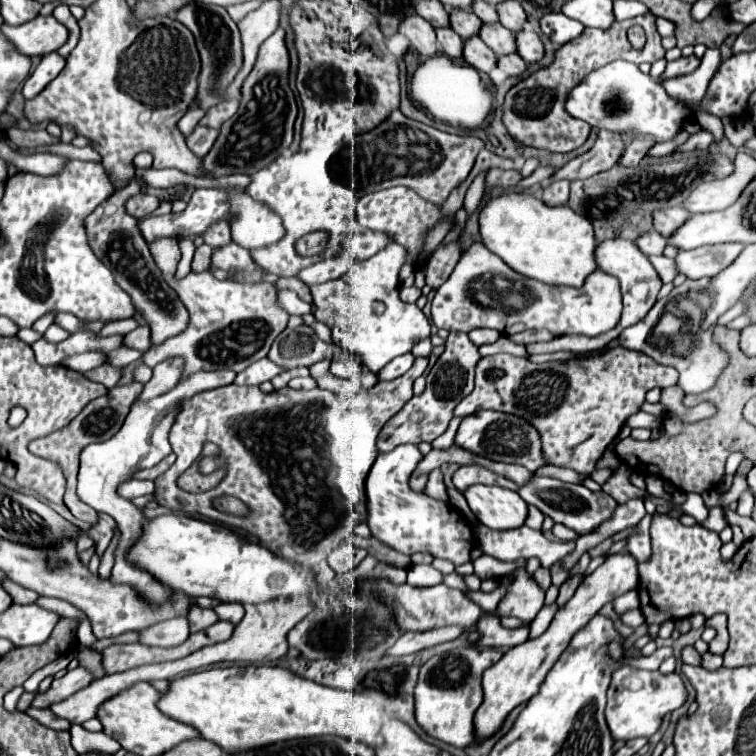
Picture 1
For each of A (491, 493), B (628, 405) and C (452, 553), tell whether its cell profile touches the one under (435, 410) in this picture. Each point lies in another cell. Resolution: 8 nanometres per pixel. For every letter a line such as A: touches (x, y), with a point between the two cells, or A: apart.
A: apart
B: touches (473, 387)
C: touches (398, 446)

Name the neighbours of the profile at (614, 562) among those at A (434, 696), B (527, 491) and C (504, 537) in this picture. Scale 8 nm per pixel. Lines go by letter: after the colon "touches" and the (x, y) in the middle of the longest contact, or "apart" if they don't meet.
A: touches (482, 694)
B: apart
C: apart

